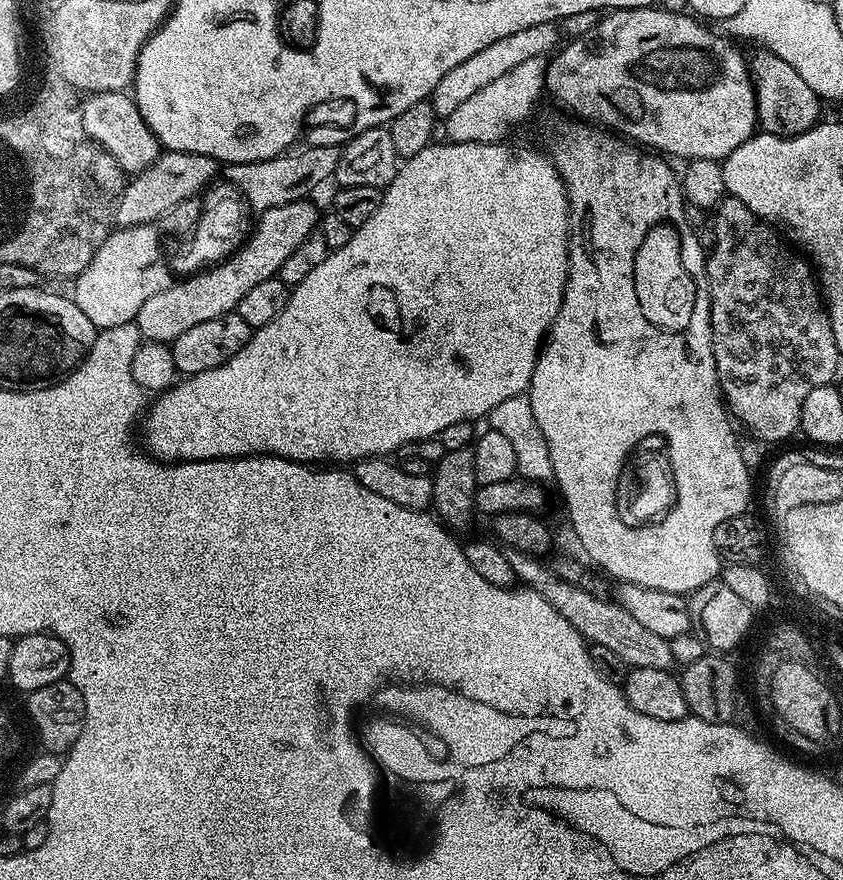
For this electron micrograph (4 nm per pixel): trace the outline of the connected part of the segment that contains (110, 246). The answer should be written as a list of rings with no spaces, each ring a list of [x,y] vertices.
[[[124,234],[121,238],[108,238],[101,244],[87,270],[77,278],[72,299],[97,330],[102,332],[106,329],[118,330],[125,327],[126,323],[129,325],[136,318],[143,302],[168,289],[173,282],[174,276],[164,250],[162,254],[158,235]]]

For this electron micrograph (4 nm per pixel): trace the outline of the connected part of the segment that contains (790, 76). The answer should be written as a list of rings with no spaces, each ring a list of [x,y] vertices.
[[[767,50],[750,56],[752,89],[756,92],[756,118],[760,132],[769,132],[775,136],[797,136],[821,123],[820,105],[822,100],[816,92],[782,58]]]

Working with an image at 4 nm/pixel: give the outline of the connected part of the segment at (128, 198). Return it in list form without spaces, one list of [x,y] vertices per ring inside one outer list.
[[[175,150],[165,151],[146,171],[137,172],[128,185],[123,185],[118,196],[115,219],[124,224],[148,224],[171,208],[187,202],[191,196],[199,197],[213,183],[212,175],[218,169],[217,161],[202,154],[190,154]]]

